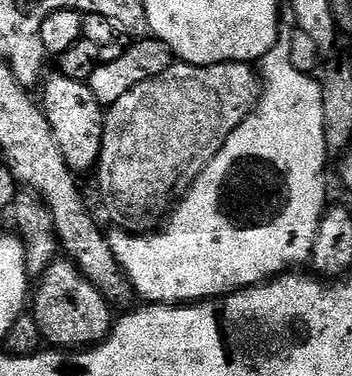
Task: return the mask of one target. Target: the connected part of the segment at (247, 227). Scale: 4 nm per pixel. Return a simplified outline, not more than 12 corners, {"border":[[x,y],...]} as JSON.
{"border":[[282,33],[256,107],[155,233],[109,234],[145,304],[312,257],[322,89]]}

